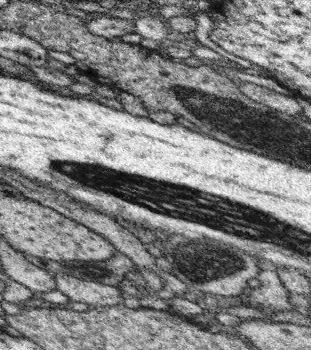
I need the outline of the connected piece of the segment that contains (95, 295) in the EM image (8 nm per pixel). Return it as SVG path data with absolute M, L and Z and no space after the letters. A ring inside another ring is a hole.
M66 270L54 275L56 288L68 296L71 302L85 303L91 308L116 306L124 303L120 289L96 281L78 280Z

